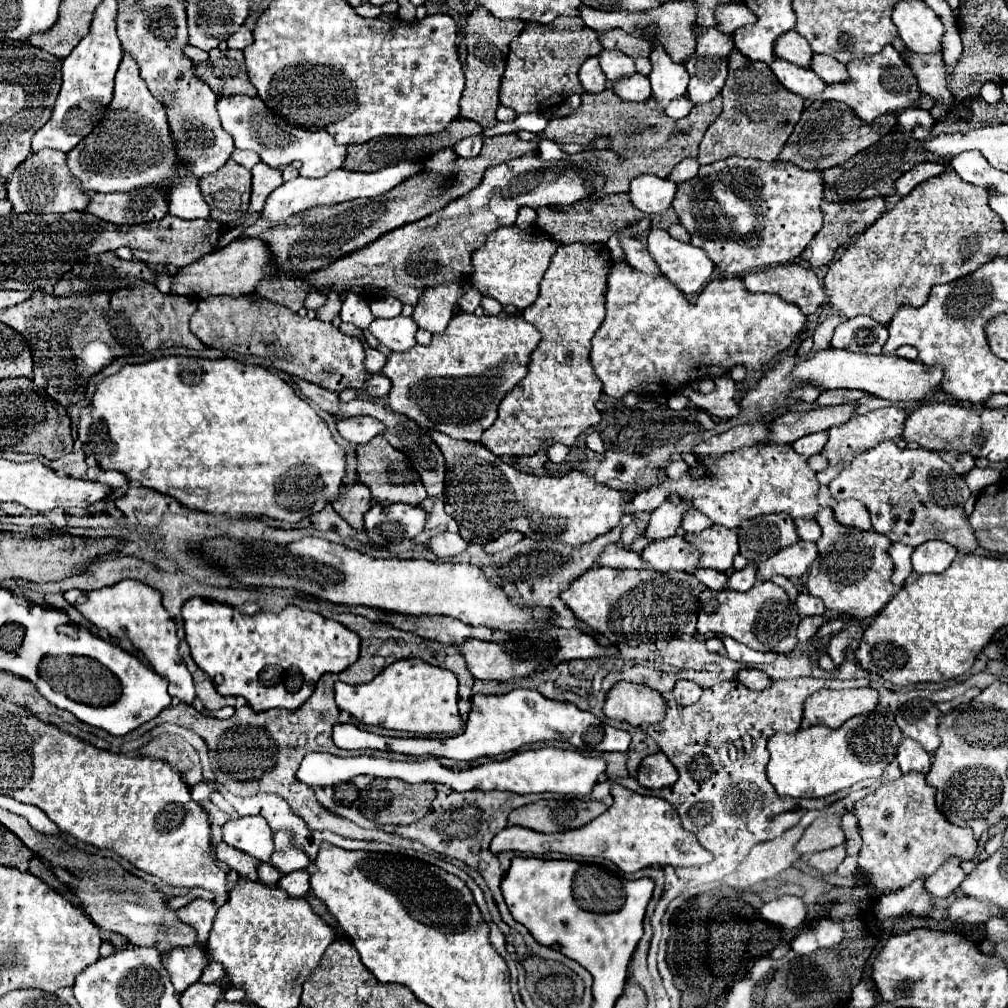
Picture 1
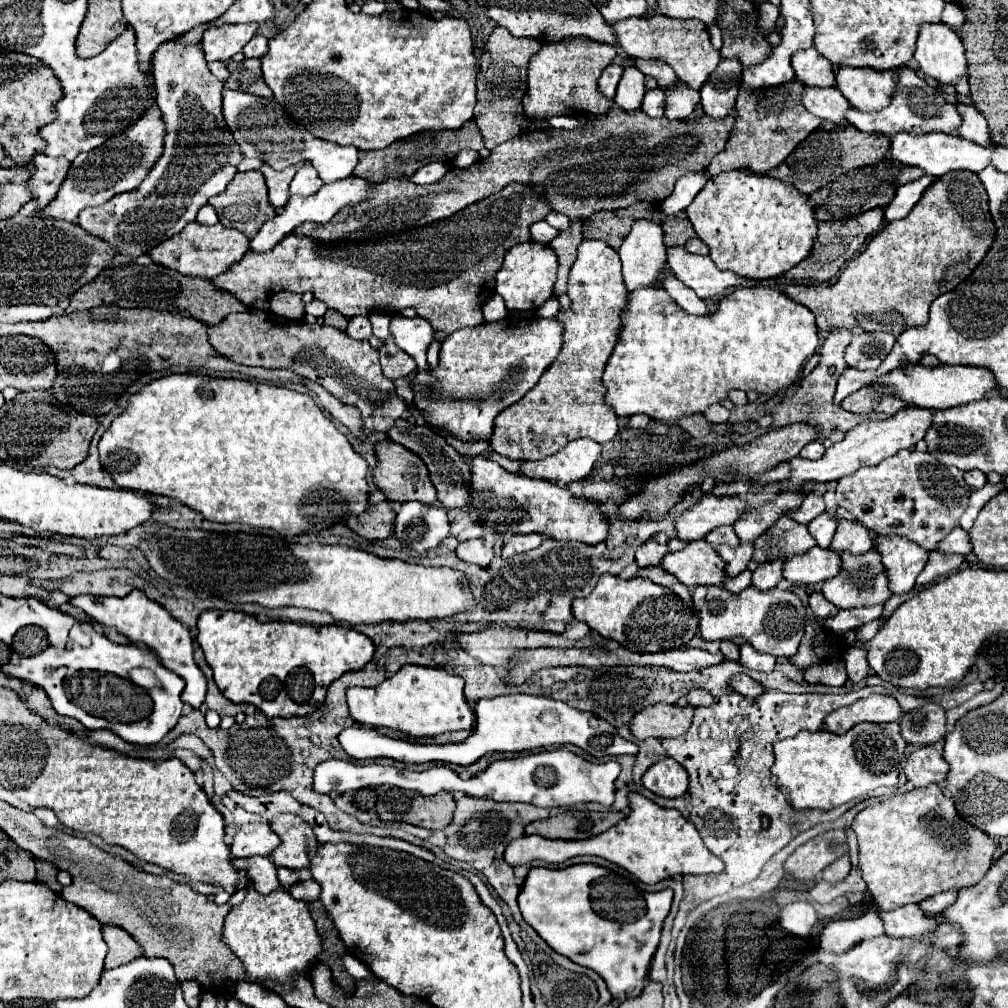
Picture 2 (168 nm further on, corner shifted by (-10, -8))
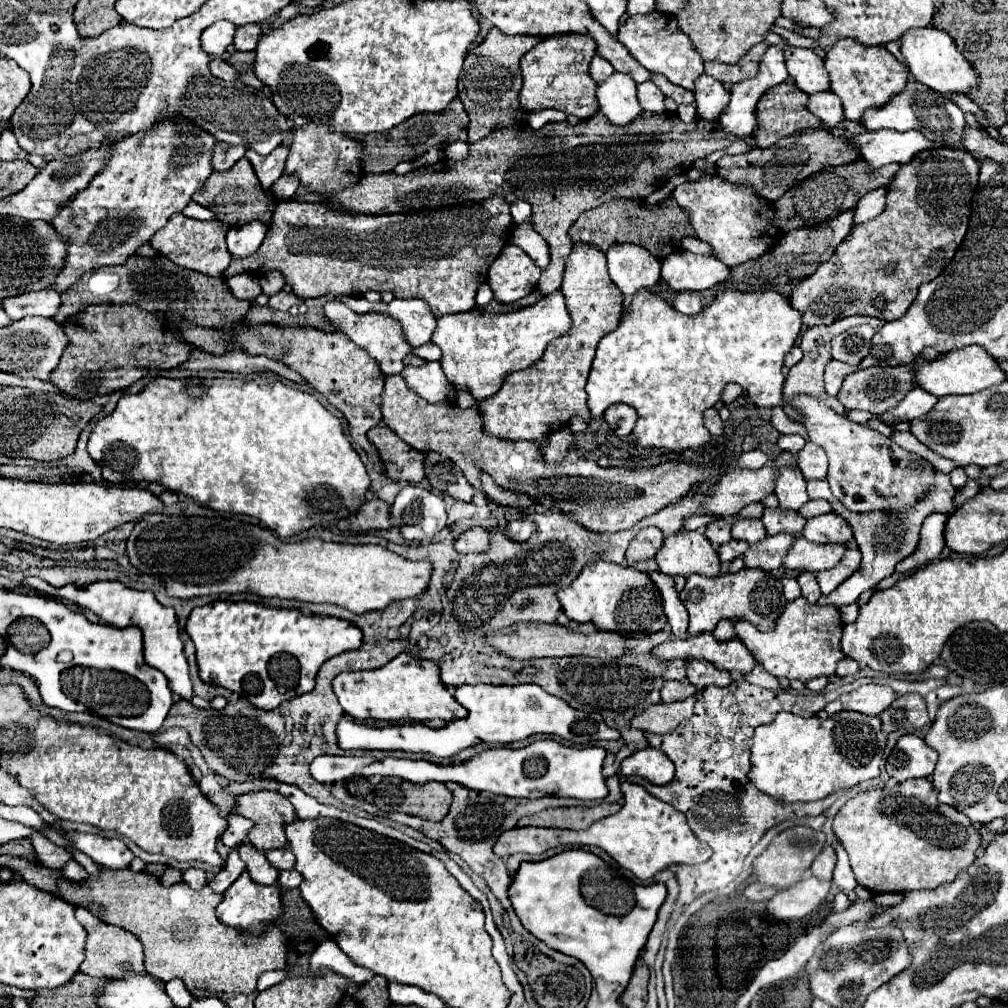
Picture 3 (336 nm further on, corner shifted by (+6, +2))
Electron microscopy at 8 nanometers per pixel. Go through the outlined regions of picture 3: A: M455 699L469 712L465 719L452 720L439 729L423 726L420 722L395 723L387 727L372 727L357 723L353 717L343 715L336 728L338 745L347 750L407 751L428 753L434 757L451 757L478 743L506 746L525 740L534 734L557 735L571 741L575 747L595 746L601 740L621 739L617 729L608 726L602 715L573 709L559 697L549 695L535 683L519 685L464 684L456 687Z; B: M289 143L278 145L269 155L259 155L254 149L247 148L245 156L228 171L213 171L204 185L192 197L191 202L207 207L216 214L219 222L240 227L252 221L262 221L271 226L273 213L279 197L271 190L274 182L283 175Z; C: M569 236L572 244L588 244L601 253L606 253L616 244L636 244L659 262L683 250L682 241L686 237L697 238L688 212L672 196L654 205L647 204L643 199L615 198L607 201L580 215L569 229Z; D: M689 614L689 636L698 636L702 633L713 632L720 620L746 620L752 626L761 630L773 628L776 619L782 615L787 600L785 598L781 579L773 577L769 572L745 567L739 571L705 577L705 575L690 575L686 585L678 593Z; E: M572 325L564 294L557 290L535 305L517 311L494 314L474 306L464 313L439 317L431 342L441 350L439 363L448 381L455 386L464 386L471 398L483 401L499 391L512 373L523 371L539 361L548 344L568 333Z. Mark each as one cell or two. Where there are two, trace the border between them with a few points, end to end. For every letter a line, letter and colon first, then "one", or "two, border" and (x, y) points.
A: one
B: two, border (245, 155), (259, 183), (264, 188), (270, 189)
C: one
D: one
E: one

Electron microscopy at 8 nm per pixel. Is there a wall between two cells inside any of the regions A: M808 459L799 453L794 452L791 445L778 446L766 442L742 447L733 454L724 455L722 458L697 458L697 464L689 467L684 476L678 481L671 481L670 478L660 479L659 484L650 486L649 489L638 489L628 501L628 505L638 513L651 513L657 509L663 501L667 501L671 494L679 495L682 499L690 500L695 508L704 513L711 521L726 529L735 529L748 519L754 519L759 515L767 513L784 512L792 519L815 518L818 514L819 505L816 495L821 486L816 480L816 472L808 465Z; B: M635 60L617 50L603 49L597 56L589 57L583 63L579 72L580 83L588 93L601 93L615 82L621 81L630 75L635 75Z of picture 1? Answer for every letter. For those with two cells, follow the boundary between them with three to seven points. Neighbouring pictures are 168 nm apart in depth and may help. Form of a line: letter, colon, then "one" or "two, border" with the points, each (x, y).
A: one
B: two, border (597, 56), (601, 71), (606, 77), (608, 85)

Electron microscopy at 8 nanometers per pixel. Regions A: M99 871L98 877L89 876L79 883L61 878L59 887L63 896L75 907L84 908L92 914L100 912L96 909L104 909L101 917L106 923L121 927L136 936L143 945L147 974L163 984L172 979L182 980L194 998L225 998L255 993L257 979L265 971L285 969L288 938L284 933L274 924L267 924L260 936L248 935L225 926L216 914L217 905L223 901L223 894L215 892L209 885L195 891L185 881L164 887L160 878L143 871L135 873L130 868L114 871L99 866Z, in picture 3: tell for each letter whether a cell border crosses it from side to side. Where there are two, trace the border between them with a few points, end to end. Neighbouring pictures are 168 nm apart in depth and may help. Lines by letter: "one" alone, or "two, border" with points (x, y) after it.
A: one

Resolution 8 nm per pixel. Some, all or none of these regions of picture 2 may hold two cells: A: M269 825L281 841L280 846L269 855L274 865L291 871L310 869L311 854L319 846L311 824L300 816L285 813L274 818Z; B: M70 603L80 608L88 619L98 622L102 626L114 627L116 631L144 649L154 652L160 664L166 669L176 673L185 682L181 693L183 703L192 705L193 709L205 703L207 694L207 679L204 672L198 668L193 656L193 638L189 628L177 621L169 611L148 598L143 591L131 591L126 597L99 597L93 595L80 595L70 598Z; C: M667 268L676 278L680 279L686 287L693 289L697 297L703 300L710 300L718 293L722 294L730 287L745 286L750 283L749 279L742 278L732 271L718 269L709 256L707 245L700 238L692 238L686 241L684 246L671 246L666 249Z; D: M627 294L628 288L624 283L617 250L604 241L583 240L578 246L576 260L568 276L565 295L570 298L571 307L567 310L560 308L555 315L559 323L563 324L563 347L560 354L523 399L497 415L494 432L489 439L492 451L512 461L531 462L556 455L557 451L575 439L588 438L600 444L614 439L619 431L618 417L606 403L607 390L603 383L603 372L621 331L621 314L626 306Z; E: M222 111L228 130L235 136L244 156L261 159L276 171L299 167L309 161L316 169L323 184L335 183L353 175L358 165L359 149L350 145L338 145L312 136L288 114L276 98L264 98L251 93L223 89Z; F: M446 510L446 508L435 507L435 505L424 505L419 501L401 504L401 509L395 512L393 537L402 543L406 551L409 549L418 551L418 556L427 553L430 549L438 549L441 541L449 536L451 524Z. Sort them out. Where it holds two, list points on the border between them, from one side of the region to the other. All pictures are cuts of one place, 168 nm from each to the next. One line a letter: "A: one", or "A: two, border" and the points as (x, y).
A: one
B: one
C: two, border (682, 246), (690, 252), (708, 254)
D: one
E: one
F: one

